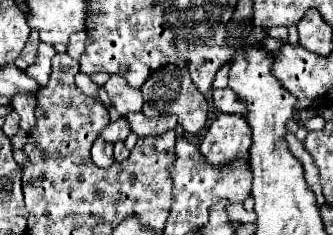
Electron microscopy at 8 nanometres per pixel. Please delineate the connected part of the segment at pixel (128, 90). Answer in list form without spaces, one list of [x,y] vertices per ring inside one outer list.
[[[112,74],[108,82],[104,84],[104,90],[108,92],[114,108],[120,112],[120,116],[126,116],[130,112],[142,110],[142,92],[138,88],[132,88],[124,76]]]

